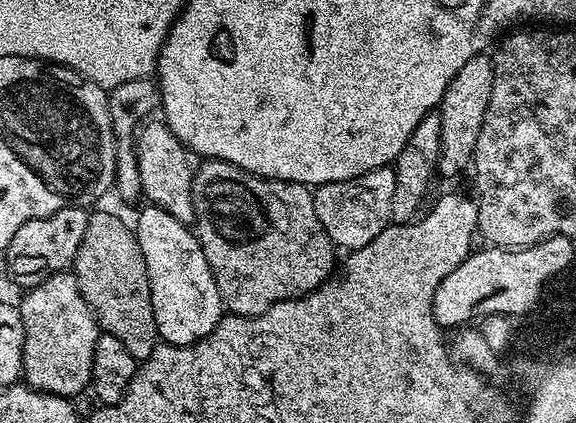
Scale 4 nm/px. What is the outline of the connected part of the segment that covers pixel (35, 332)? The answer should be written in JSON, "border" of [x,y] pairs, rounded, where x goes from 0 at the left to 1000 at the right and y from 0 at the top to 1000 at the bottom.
{"border":[[[127,645],[83,652],[66,676],[54,676],[35,712],[31,735],[42,766],[36,891],[43,910],[78,931],[134,943],[134,931],[155,915],[160,889],[160,842],[174,787],[163,740],[139,690]]]}

